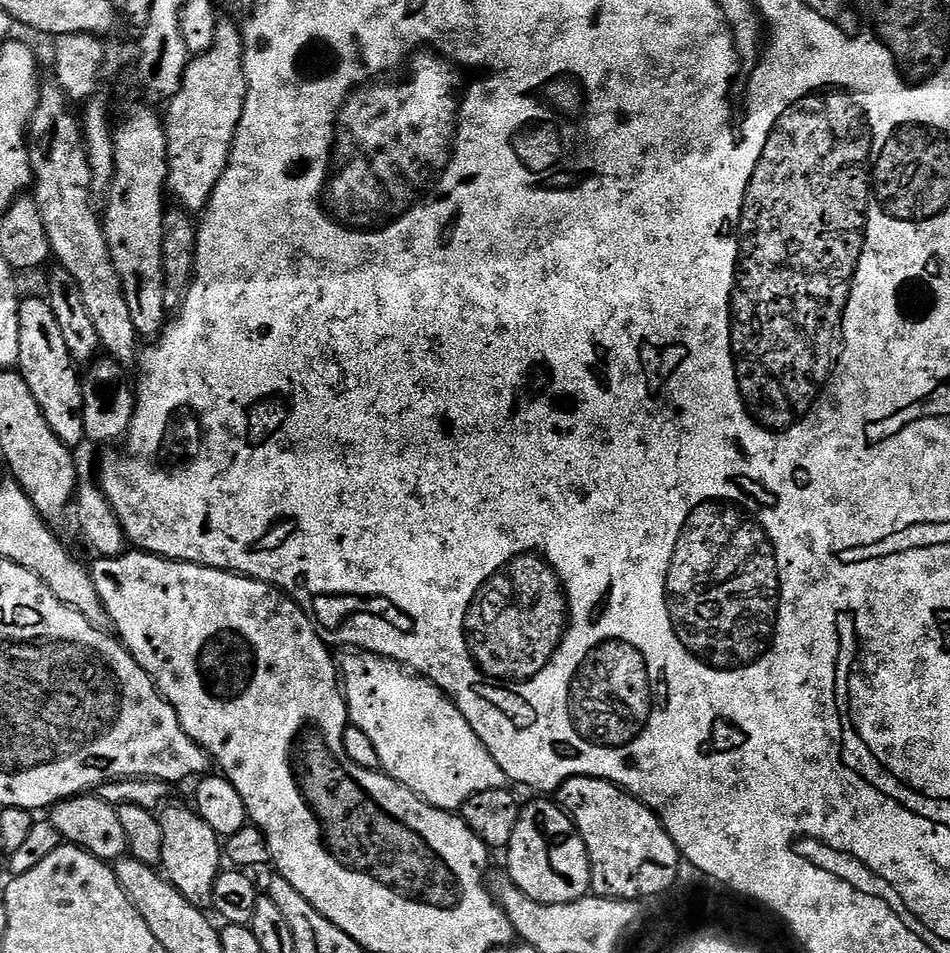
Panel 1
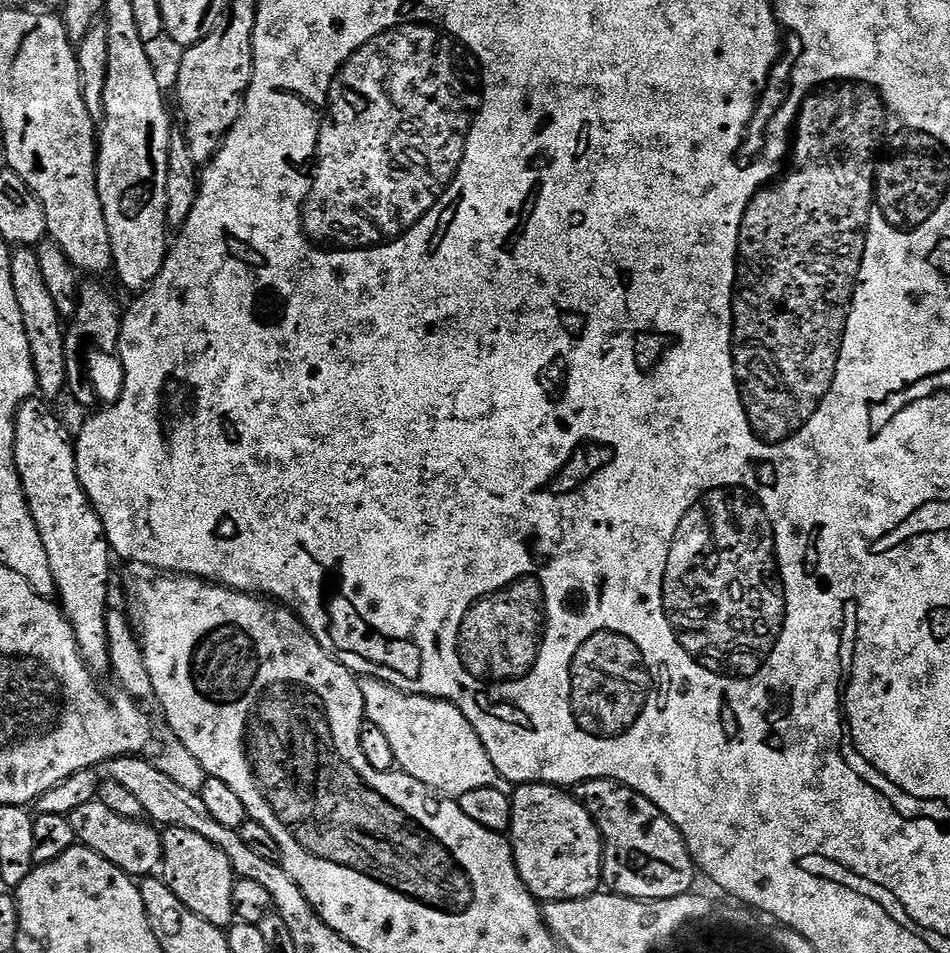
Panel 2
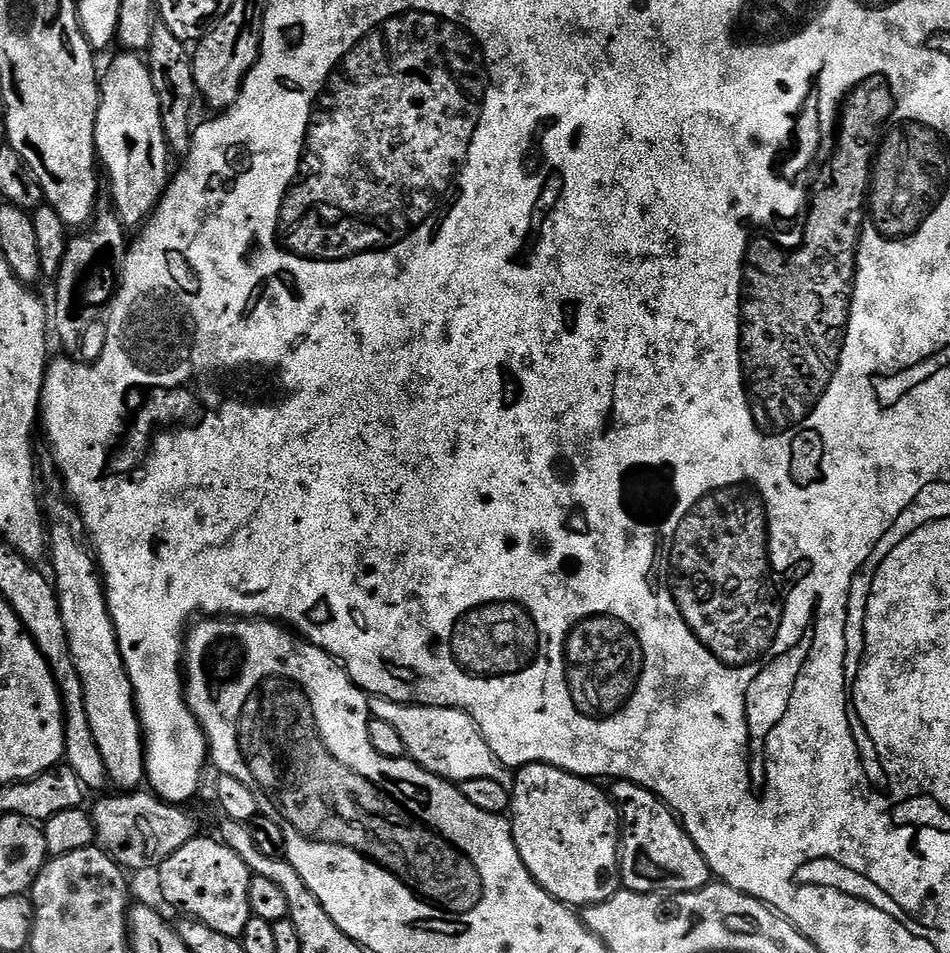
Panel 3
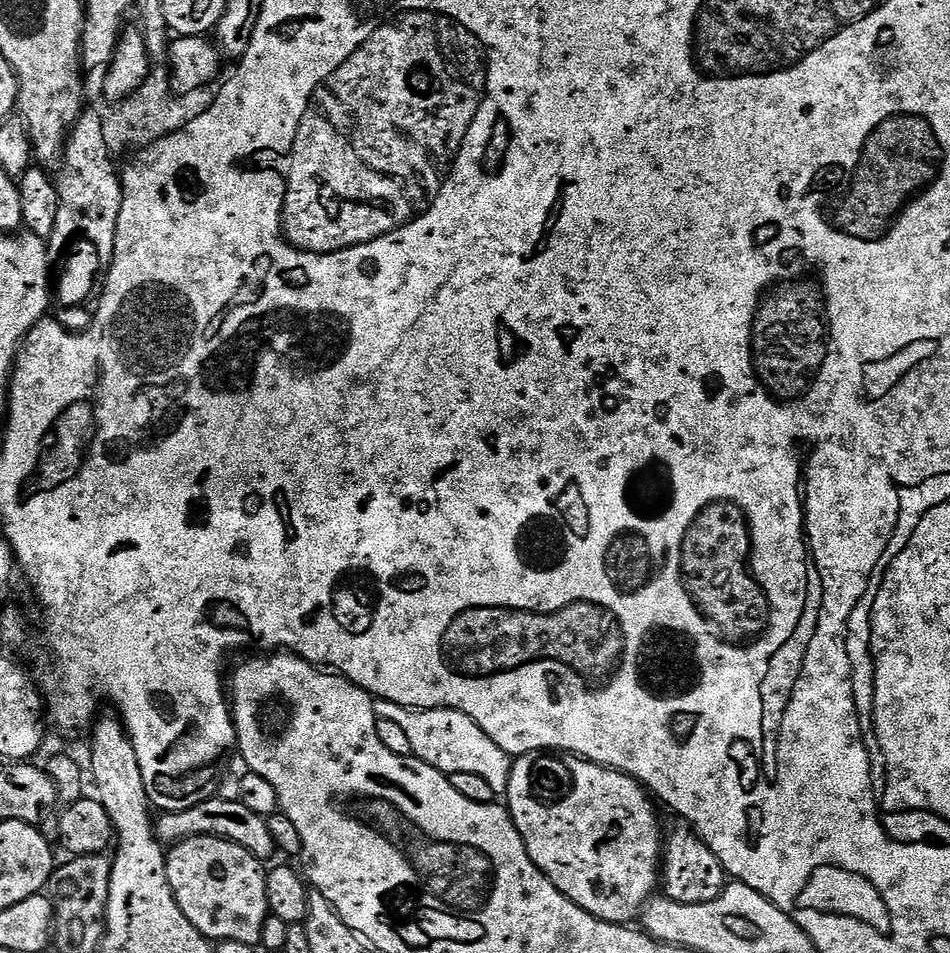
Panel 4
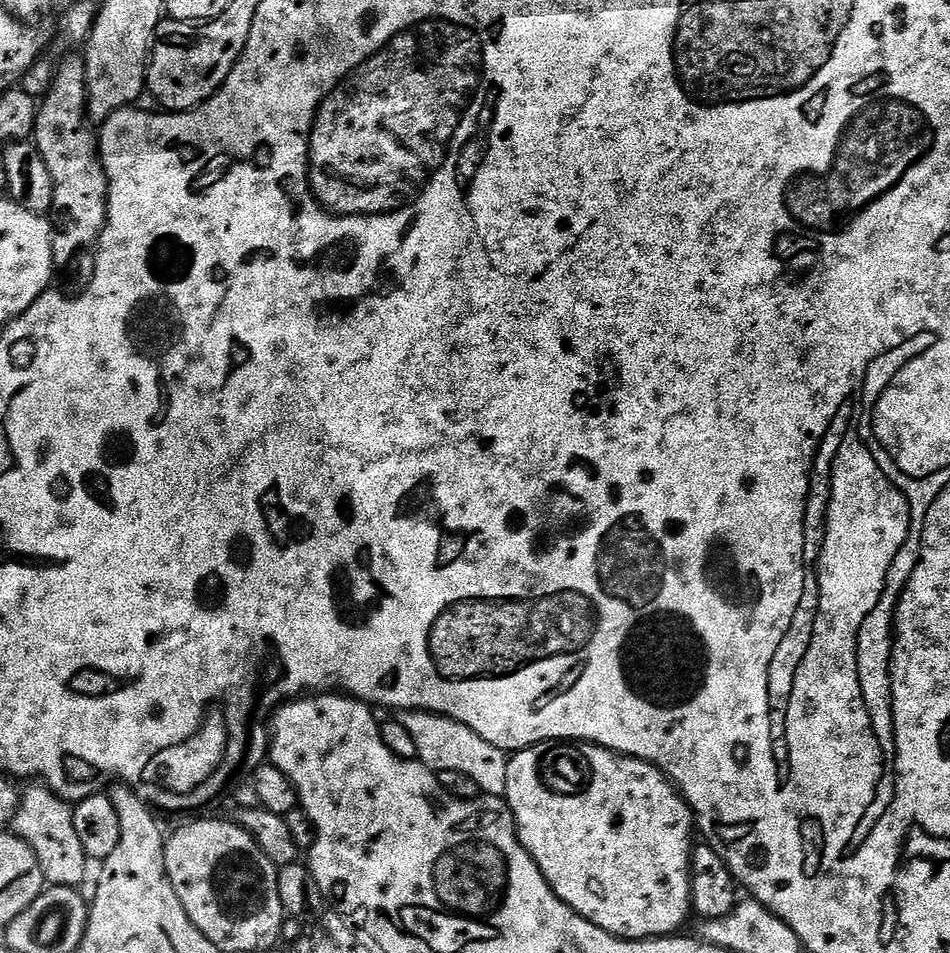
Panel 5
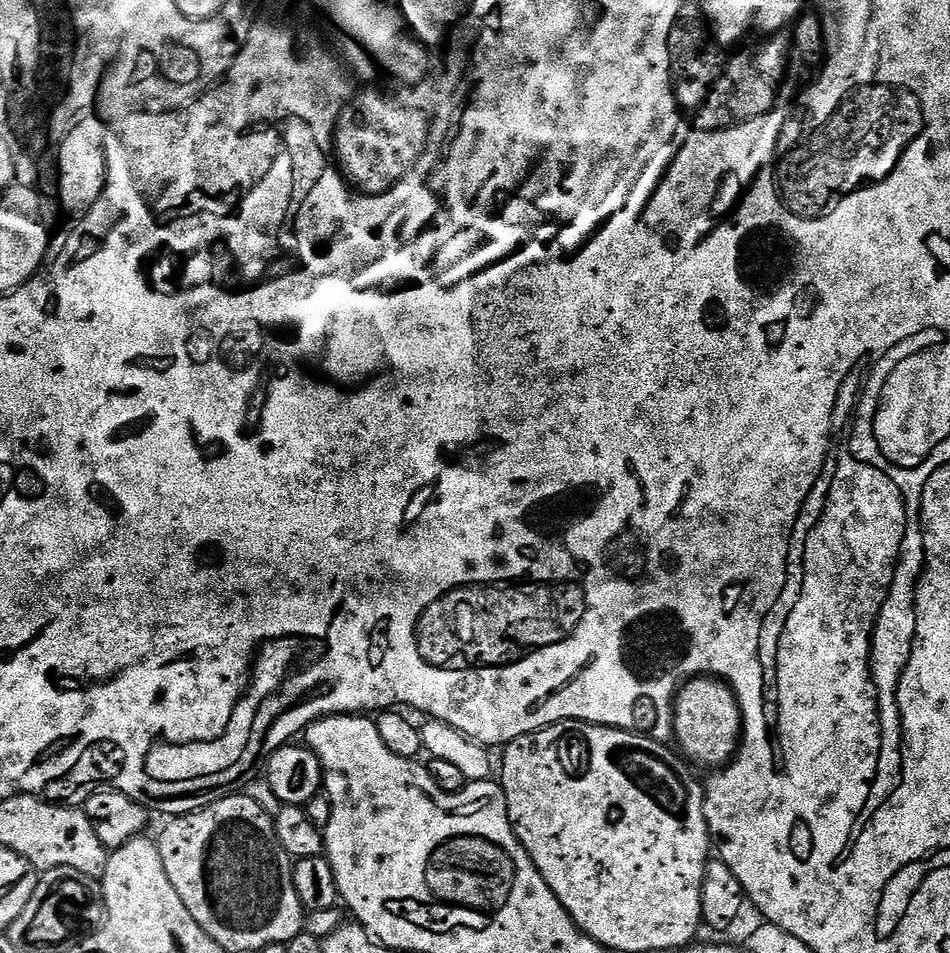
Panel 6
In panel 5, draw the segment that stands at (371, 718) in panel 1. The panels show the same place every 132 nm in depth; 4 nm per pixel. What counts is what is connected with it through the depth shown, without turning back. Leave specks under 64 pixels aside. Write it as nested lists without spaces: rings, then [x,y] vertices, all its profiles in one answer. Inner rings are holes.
[[[408,710],[403,713],[402,722],[414,738],[416,754],[421,764],[439,774],[446,770],[458,770],[478,782],[481,793],[486,796],[506,797],[506,774],[509,757],[498,746],[490,746],[486,738],[478,738],[474,730],[462,726],[449,716],[438,716],[434,712]]]

